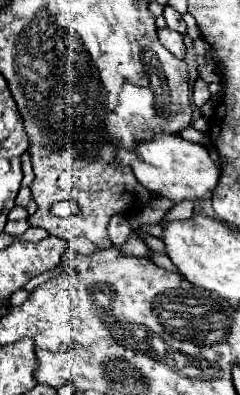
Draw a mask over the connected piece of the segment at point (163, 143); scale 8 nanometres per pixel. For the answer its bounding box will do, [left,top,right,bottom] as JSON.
[116,133,220,203]

